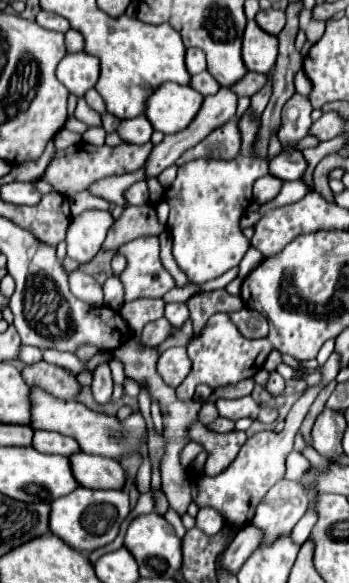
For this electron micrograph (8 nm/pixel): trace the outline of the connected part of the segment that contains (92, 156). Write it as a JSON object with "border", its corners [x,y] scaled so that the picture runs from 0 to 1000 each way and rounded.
{"border":[[[418,245],[418,249],[338,249],[338,252],[309,252],[309,249],[275,252],[275,249],[264,249],[264,256],[246,249],[206,249],[189,256],[160,256],[132,293],[126,293],[126,300],[120,300],[120,307],[138,310],[160,328],[183,331],[189,338],[206,338],[206,334],[252,324],[264,314],[298,307],[298,304],[355,300],[355,297],[390,293],[401,283],[413,283],[436,252],[441,252],[436,245]]]}

